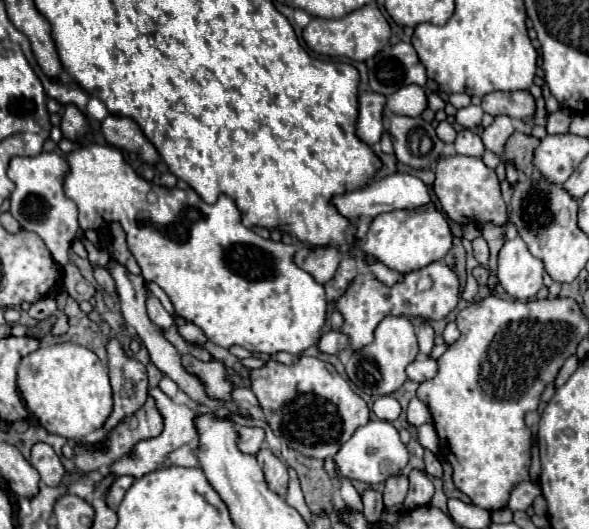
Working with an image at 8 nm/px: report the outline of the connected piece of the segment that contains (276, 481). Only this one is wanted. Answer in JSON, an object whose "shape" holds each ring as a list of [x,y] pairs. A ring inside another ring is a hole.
{"shape":[[[267,448],[261,450],[261,454],[257,458],[261,462],[269,490],[273,490],[281,498],[285,498],[285,494],[287,494],[287,468],[285,468],[285,464],[279,458],[275,458],[273,452]]]}

